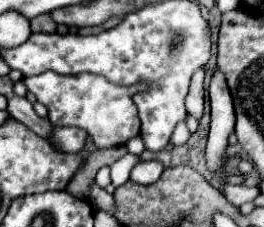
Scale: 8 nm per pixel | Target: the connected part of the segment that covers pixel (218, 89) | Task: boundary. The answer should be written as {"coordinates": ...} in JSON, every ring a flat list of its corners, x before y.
{"coordinates":[[216,70,212,74,210,86,208,86,208,96,210,96,210,108,212,108,212,122,210,122,210,134,208,134,208,146,206,146,206,162,208,168,218,170,224,160,226,160,226,146,228,146,228,136,234,130,234,106,232,106,232,96,226,84,224,72]]}

